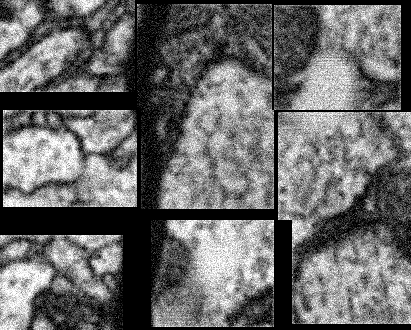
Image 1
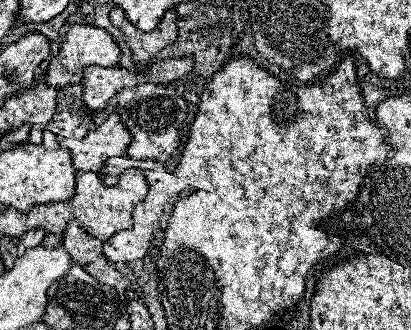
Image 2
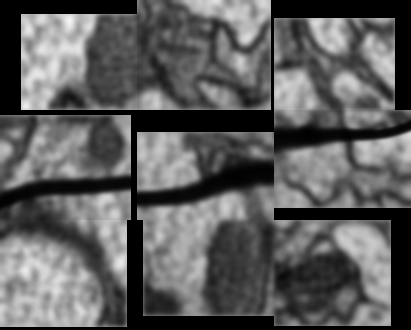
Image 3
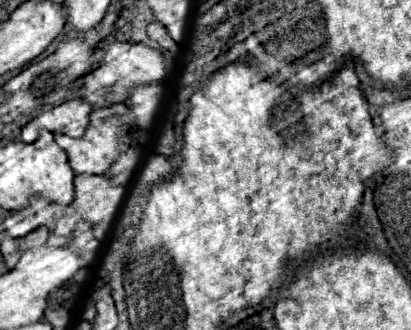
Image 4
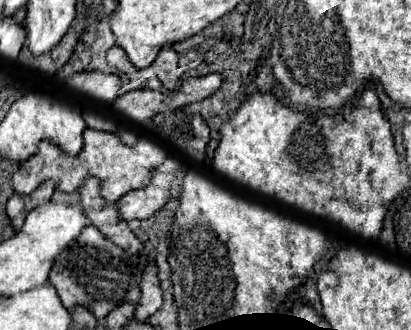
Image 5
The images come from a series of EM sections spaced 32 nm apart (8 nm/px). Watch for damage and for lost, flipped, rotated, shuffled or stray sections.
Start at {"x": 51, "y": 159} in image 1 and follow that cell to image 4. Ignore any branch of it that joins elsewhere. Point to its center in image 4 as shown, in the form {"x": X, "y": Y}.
{"x": 43, "y": 170}

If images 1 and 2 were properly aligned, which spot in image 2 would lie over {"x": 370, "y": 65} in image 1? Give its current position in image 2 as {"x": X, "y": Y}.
{"x": 377, "y": 56}

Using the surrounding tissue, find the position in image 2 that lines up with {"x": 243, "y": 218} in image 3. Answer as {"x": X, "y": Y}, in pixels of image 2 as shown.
{"x": 178, "y": 228}

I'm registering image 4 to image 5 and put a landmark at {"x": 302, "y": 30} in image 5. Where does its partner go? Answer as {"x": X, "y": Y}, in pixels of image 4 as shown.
{"x": 273, "y": 8}

